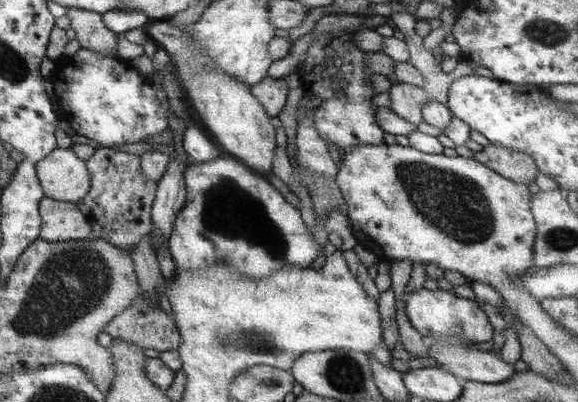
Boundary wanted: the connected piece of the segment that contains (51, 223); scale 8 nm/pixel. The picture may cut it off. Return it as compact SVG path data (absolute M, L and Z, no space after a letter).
M43 197L39 202L41 213L40 238L47 242L61 242L91 237L91 223L76 203Z

